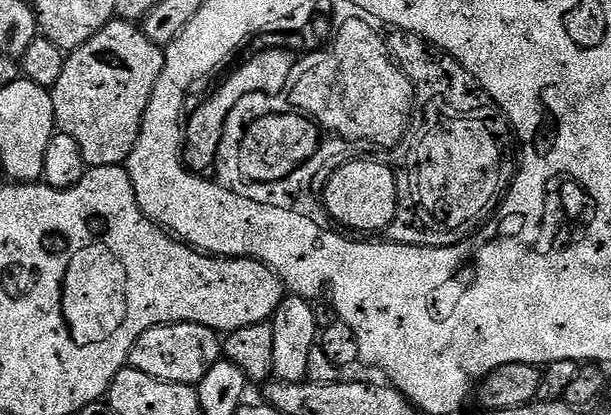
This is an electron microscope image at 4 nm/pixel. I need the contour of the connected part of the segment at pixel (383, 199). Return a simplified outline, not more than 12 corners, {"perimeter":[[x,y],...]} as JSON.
{"perimeter":[[351,159],[322,202],[348,230],[380,231],[395,217],[396,174]]}

